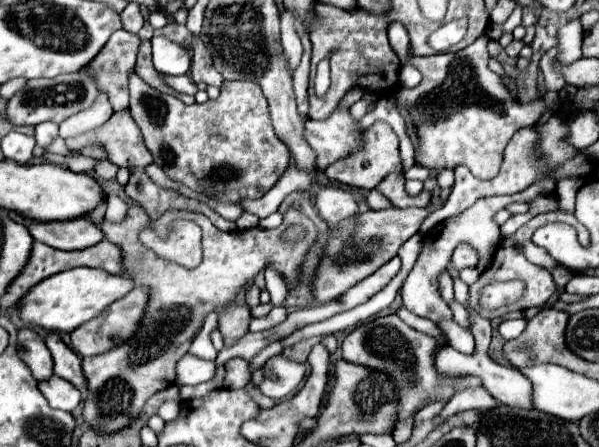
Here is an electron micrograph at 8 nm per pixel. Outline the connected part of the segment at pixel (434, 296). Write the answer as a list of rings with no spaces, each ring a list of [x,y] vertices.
[[[548,171],[546,177],[538,179],[536,183],[532,183],[530,187],[526,187],[524,191],[516,193],[516,195],[500,195],[500,197],[484,197],[480,201],[476,201],[470,209],[480,209],[480,211],[470,211],[466,209],[464,213],[452,217],[452,219],[446,219],[444,223],[436,225],[434,229],[430,229],[426,235],[424,235],[424,241],[422,241],[422,251],[420,251],[420,257],[416,261],[416,265],[412,267],[410,275],[406,277],[402,289],[400,289],[400,295],[404,299],[404,307],[412,313],[418,313],[420,317],[426,317],[434,323],[440,323],[444,319],[452,319],[452,311],[448,309],[448,303],[442,299],[440,291],[438,291],[438,275],[440,271],[446,269],[446,265],[450,263],[452,259],[452,251],[456,247],[456,243],[470,243],[472,247],[476,247],[478,255],[485,259],[490,259],[496,249],[496,245],[500,243],[500,229],[498,225],[494,223],[494,213],[504,209],[508,203],[514,203],[514,201],[522,201],[522,203],[528,203],[532,201],[536,195],[540,193],[548,193],[548,191],[554,191],[556,187],[556,179],[554,179],[554,171]]]

